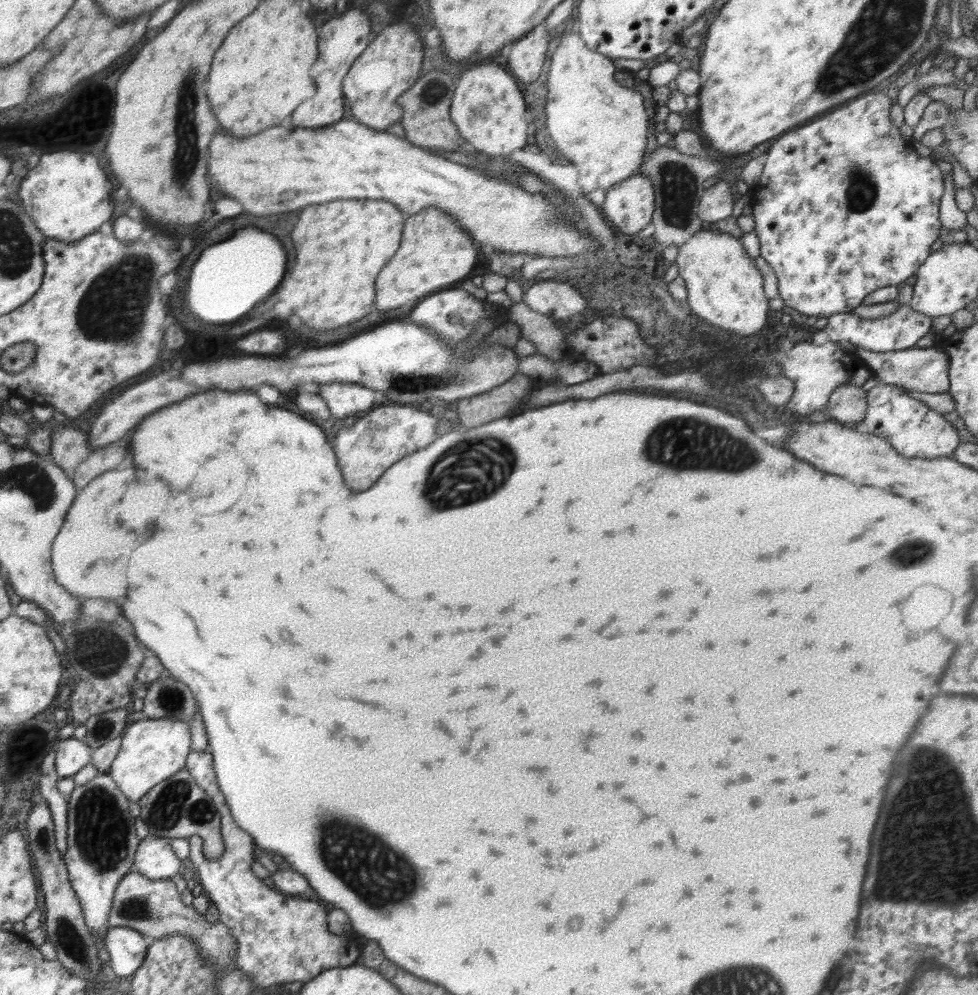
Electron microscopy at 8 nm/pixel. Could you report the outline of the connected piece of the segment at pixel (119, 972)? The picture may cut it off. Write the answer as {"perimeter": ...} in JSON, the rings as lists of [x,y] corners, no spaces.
{"perimeter":[[[116,927],[108,930],[104,946],[116,976],[131,979],[145,964],[150,942],[133,928]]]}

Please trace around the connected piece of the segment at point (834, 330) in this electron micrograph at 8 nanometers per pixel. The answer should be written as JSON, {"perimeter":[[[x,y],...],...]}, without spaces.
{"perimeter":[[[900,304],[896,312],[876,319],[863,319],[854,313],[836,313],[828,317],[823,331],[832,342],[848,341],[872,352],[901,351],[910,348],[931,330],[932,317],[916,312],[909,304]]]}

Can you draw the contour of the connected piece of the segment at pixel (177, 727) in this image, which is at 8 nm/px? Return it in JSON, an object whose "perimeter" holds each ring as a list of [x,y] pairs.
{"perimeter":[[[142,718],[124,730],[120,750],[107,772],[130,801],[137,802],[153,786],[185,768],[191,753],[188,723],[177,718]]]}

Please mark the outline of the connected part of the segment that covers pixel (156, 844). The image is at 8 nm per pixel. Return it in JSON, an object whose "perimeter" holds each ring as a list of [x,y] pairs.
{"perimeter":[[[148,836],[141,840],[132,870],[156,880],[176,879],[183,869],[182,860],[172,852],[169,838]]]}

